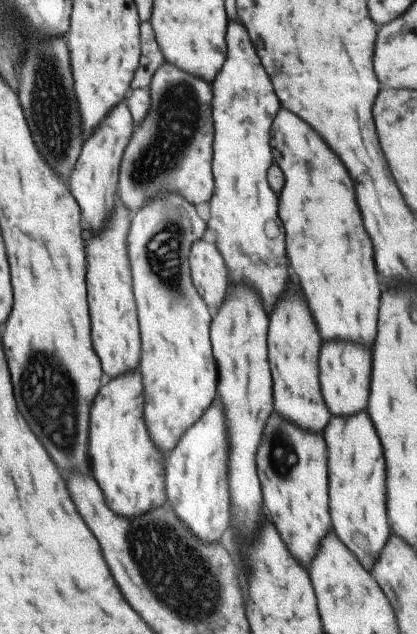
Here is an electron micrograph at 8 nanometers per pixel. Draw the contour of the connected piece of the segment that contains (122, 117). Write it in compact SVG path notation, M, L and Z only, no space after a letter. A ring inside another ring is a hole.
M123 99L87 135L82 143L76 166L70 172L70 178L68 178L70 194L76 200L76 204L80 206L80 214L84 216L86 224L88 224L88 232L92 236L96 236L98 232L104 230L108 214L114 205L120 159L132 131L133 122L126 106L126 100Z

